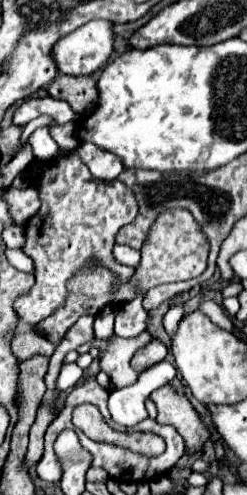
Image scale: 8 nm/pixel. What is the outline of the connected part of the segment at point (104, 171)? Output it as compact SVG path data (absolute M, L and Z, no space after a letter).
M89 142L77 144L75 154L81 158L81 162L89 168L89 172L97 180L113 180L123 170L123 164L121 164L121 160L117 160L115 154L103 152L101 148L97 148L97 146L89 144Z

